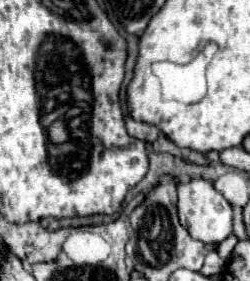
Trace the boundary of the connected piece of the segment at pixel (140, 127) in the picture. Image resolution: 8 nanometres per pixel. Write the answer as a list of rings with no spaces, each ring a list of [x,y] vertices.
[[[129,115],[125,117],[125,123],[127,123],[127,133],[135,139],[141,139],[145,143],[155,143],[157,137],[159,137],[159,129],[153,127],[153,125],[147,125],[147,123],[139,123],[139,121],[133,121]]]

